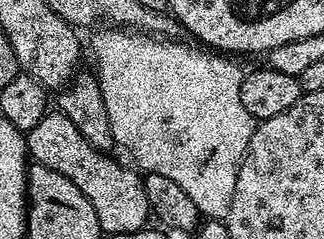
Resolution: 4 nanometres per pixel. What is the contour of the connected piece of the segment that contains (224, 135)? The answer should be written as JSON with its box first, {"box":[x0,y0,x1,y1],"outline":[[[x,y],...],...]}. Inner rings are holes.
{"box":[94,27,256,221],"outline":[[[106,27],[98,32],[102,31],[103,33],[98,33],[94,37],[94,57],[98,60],[96,76],[100,83],[100,91],[104,95],[104,107],[108,111],[108,123],[115,142],[119,146],[123,145],[134,156],[135,163],[133,162],[133,164],[139,170],[164,175],[166,178],[172,179],[172,183],[178,184],[188,194],[188,199],[192,199],[192,203],[196,203],[198,212],[203,218],[211,221],[225,221],[228,211],[232,207],[232,194],[236,192],[236,175],[240,175],[240,163],[244,159],[256,124],[254,116],[244,108],[244,103],[240,103],[240,87],[244,69],[234,62],[237,60],[231,59],[229,56],[207,51],[205,48],[195,47],[193,44],[190,44],[191,46],[181,45],[183,42],[178,39],[159,39],[137,31],[127,31],[122,27]]]}

